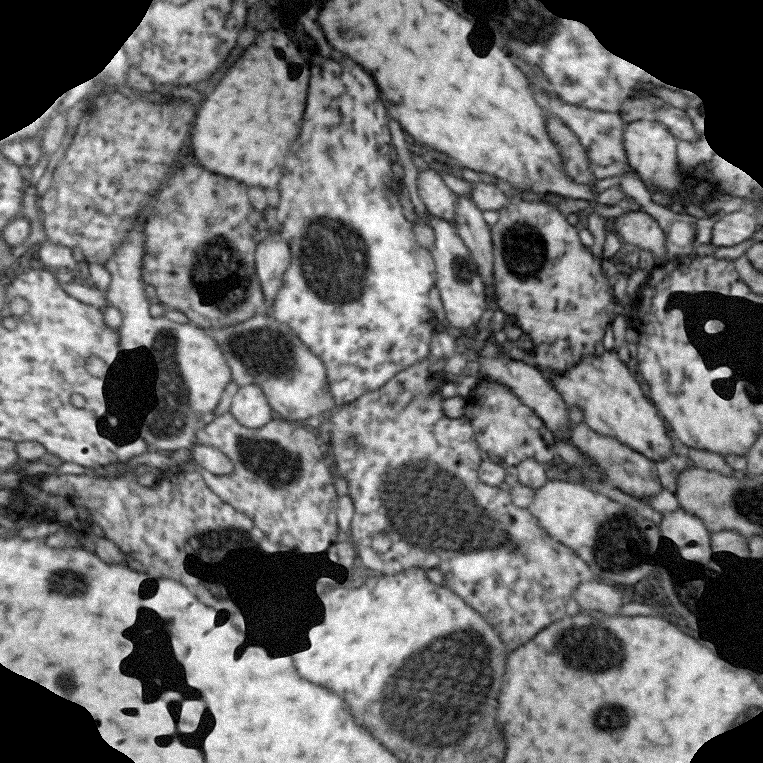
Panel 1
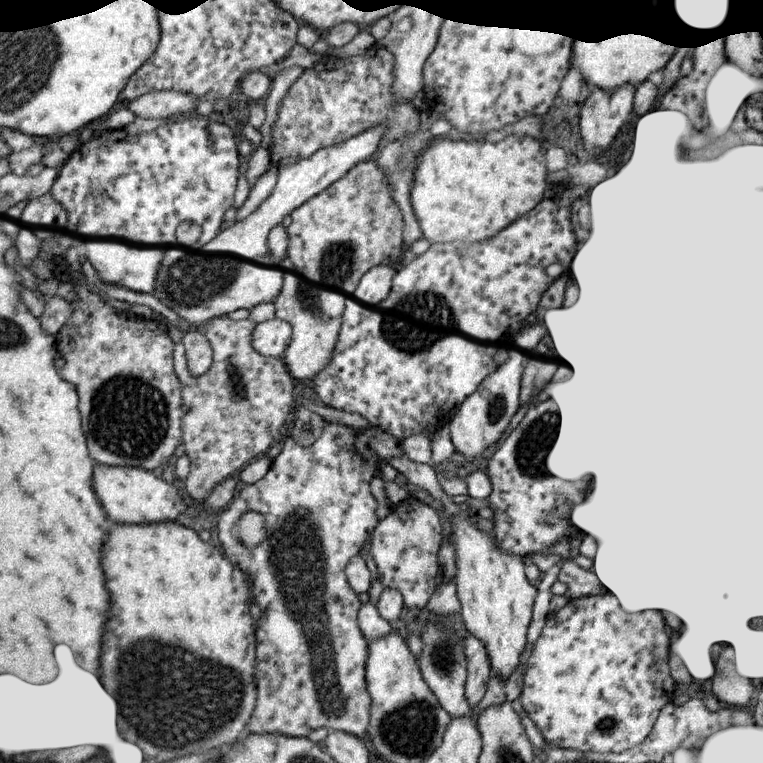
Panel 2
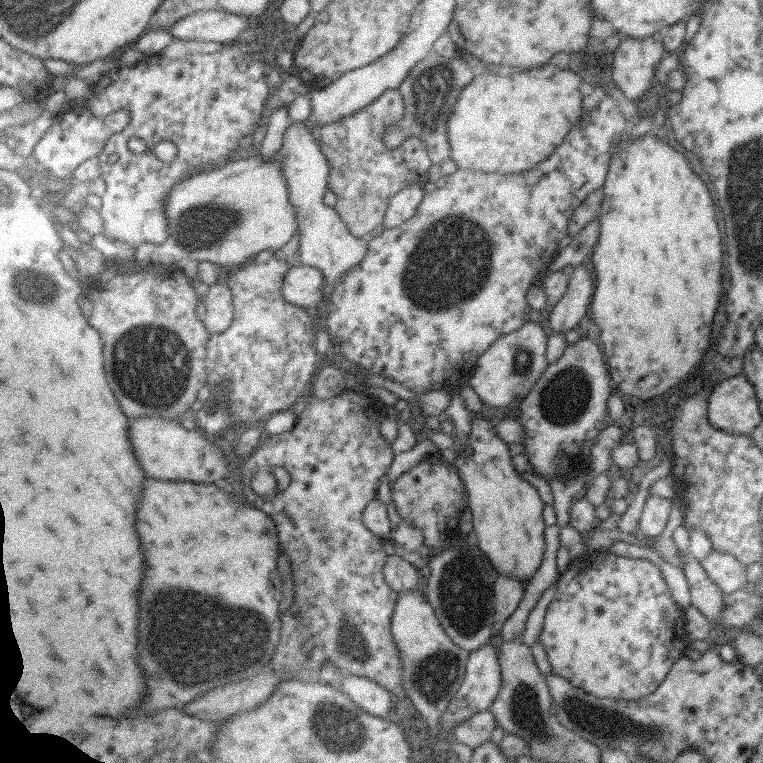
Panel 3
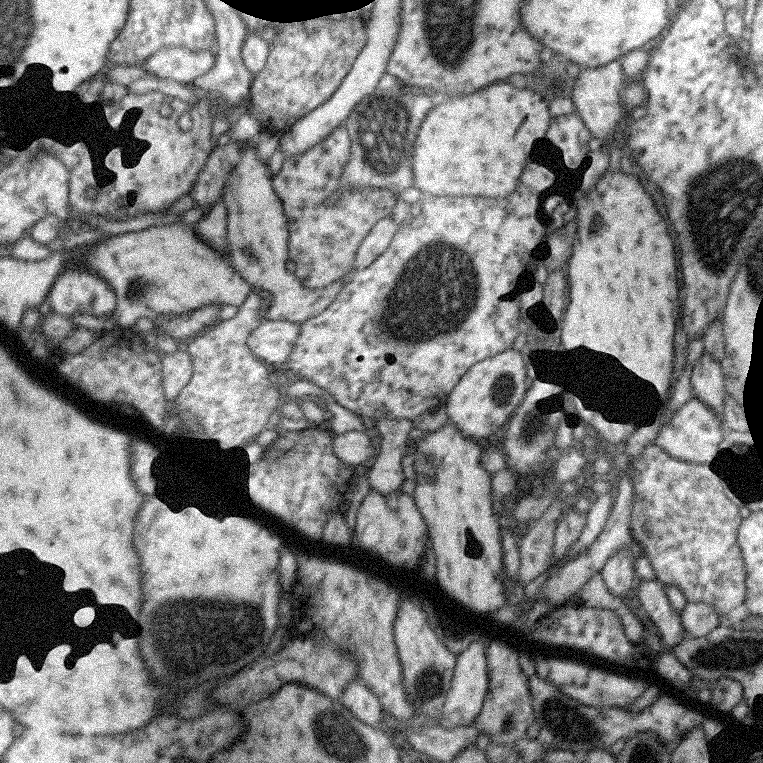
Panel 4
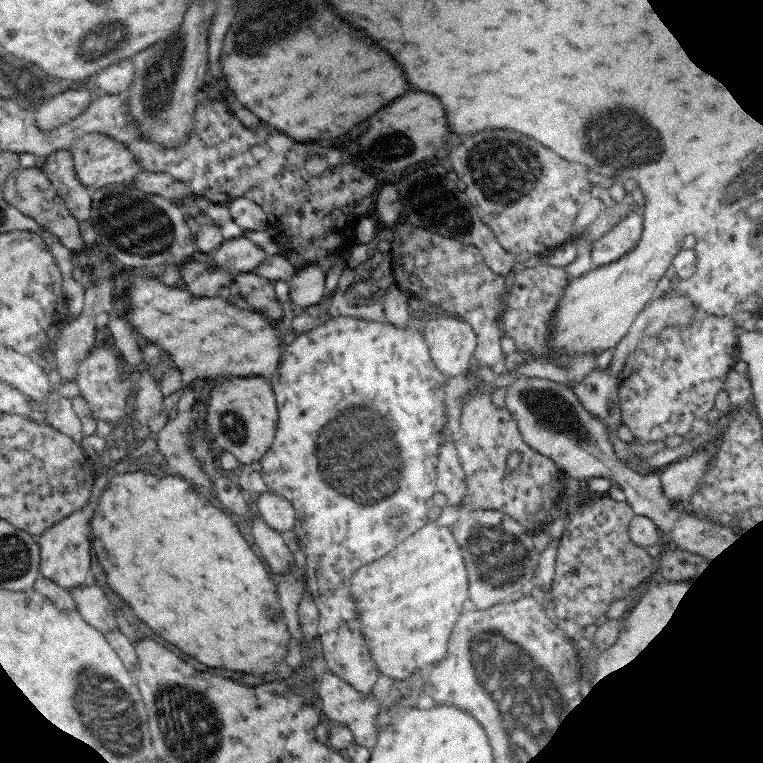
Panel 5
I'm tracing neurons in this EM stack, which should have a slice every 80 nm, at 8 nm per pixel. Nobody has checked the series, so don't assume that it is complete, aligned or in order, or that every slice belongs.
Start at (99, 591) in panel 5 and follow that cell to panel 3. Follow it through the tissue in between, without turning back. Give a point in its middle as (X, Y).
(756, 369)

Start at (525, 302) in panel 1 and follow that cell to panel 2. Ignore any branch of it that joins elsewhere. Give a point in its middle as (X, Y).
(539, 477)

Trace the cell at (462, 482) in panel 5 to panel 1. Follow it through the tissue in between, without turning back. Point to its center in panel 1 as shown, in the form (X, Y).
(273, 256)

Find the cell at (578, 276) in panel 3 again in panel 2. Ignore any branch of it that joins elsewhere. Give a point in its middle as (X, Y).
(537, 372)

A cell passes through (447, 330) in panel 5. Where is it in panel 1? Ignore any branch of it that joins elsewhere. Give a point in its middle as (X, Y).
(251, 405)

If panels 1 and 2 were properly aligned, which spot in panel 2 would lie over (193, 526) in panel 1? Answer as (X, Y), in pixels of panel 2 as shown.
(129, 372)

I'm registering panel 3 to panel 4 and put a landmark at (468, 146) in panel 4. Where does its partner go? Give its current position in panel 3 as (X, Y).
(507, 123)

